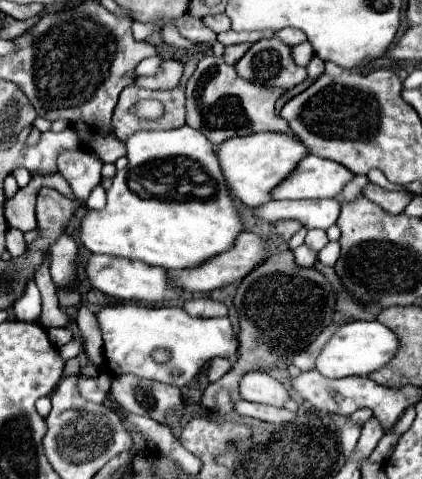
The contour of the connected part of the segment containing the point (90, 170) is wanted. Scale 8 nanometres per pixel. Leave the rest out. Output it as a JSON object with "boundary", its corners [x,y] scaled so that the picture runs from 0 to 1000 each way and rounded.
{"boundary":[[[201,311],[154,315],[140,328],[140,361],[164,378],[173,403],[206,420],[216,395],[239,378],[244,336]]]}

